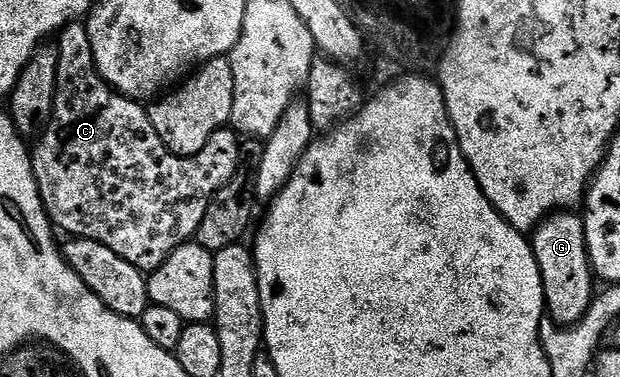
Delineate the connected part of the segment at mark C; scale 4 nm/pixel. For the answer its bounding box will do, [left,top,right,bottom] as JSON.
[31,22,240,273]

